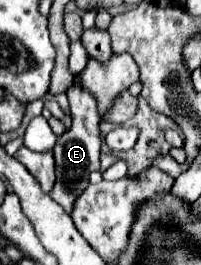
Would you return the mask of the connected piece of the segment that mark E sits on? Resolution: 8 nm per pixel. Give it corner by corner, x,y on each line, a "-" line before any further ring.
71,87
67,91
71,105
71,129
57,137
53,147
55,157
55,185
51,189
51,199
57,201
65,211
71,211
77,195
81,195
89,185
89,175
99,171
99,151
101,151
101,135
99,135
99,113
95,111
95,99
87,95
81,87

